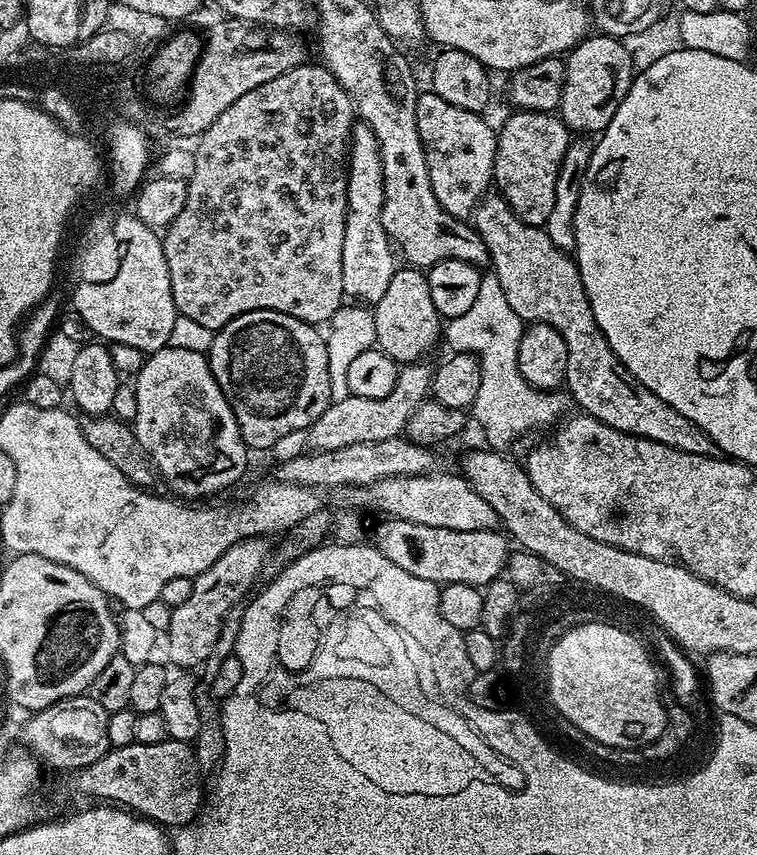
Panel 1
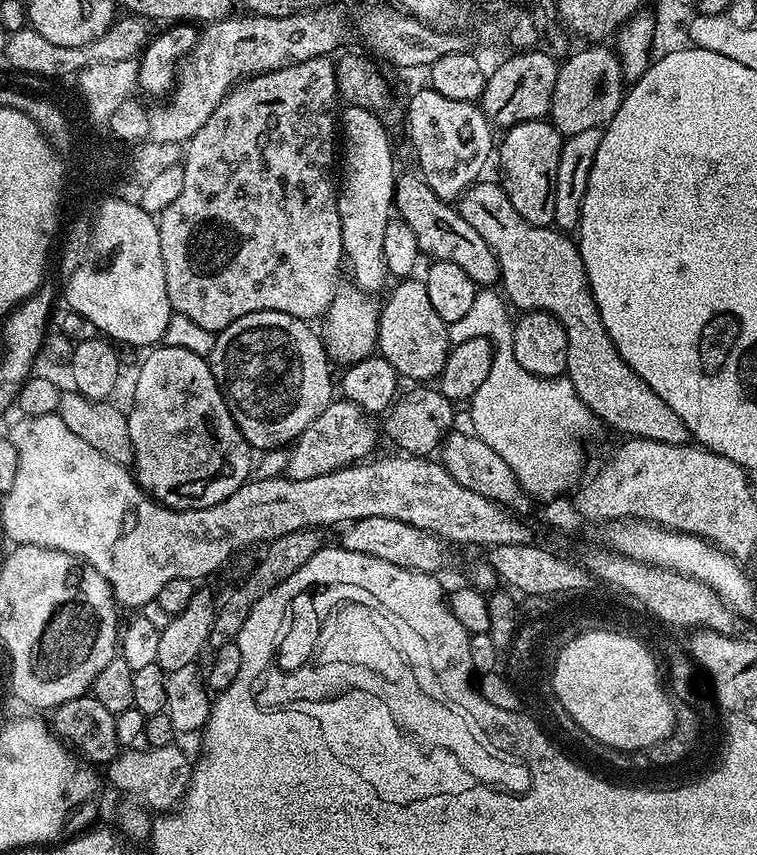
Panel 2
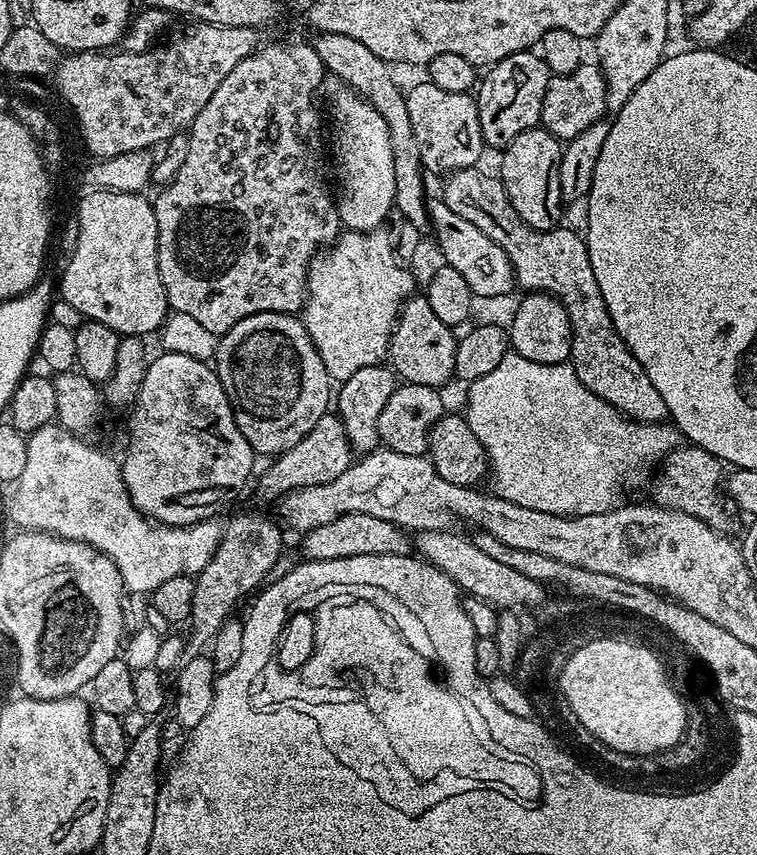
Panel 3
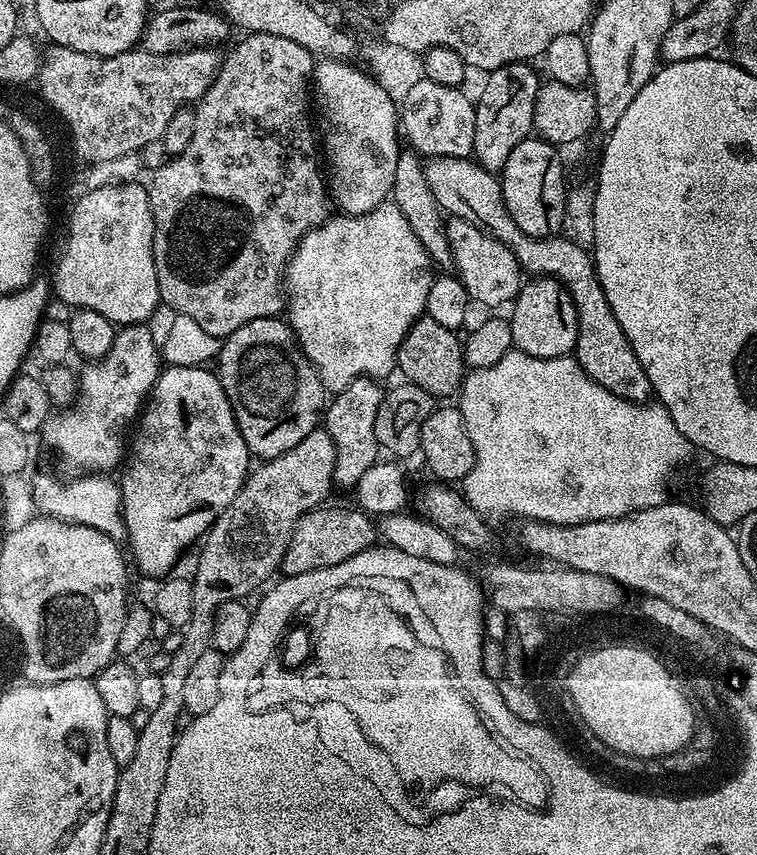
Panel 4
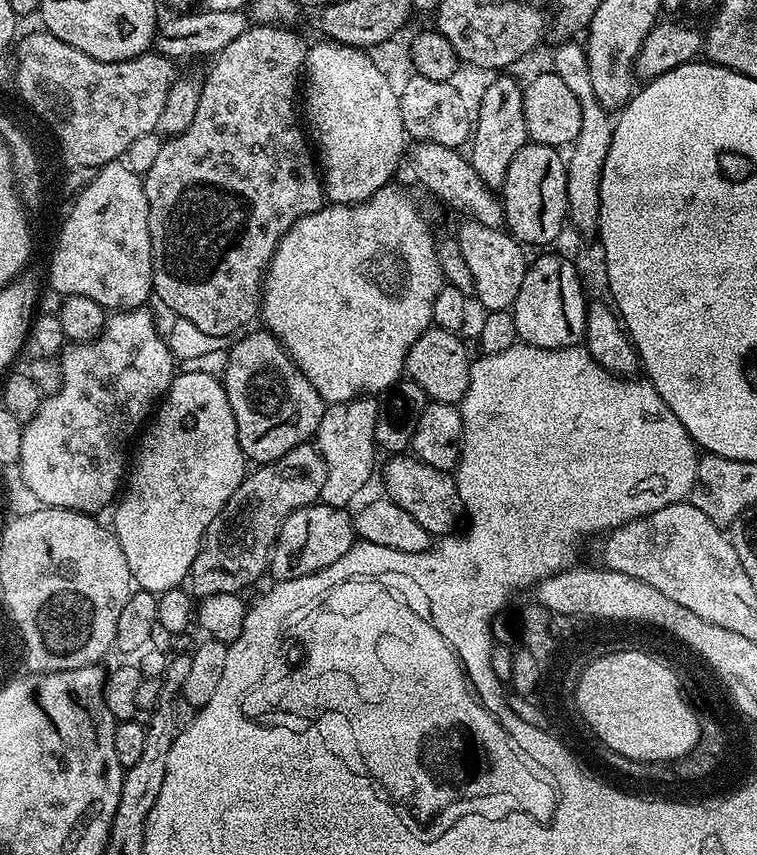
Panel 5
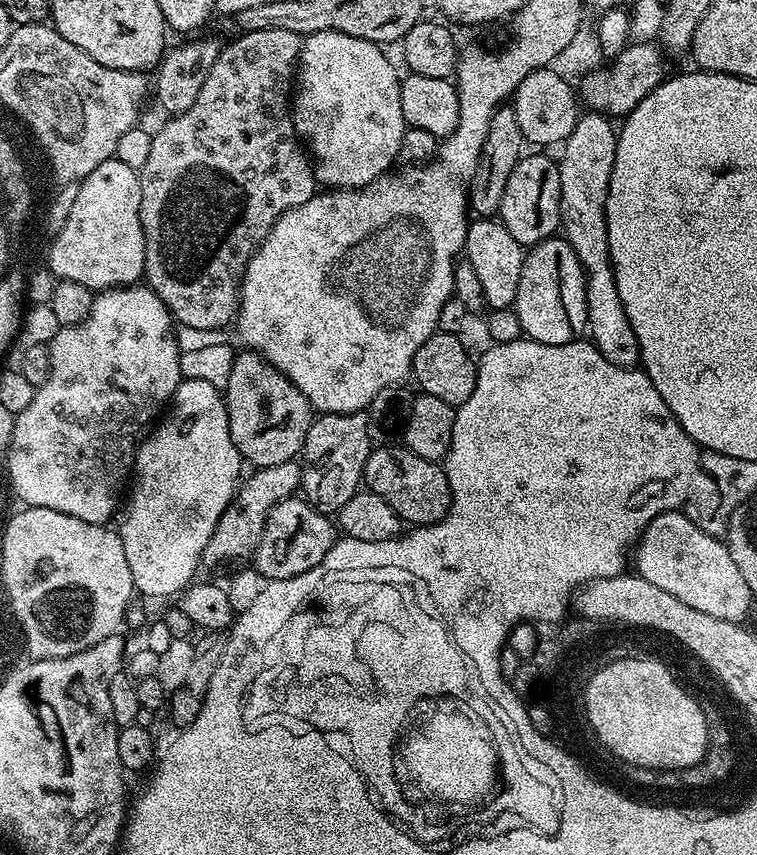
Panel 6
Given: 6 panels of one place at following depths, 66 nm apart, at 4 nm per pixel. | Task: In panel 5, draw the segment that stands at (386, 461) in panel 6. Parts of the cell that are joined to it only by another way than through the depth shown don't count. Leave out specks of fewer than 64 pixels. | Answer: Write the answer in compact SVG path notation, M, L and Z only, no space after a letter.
M392 454L387 459L382 464L387 499L402 506L402 510L406 510L406 514L410 514L410 518L419 522L432 537L453 535L461 527L465 515L464 504L456 489L455 475L434 470L434 466L426 466L412 454Z

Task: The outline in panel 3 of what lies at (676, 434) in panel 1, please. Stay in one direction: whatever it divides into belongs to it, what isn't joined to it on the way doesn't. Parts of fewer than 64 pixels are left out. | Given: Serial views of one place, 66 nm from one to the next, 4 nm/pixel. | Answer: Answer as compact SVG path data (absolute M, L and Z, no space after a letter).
M479 167L463 168L457 172L451 173L447 177L448 180L444 184L444 196L442 202L446 206L450 206L450 210L454 210L454 214L458 214L461 218L466 218L466 222L478 226L478 230L482 230L482 234L486 234L486 238L490 238L490 242L498 242L498 246L502 246L502 250L506 250L506 258L510 258L512 263L512 273L516 275L516 283L523 289L525 293L530 292L547 292L548 295L556 297L562 302L562 306L568 311L570 318L570 326L572 327L572 355L570 363L572 369L578 374L578 378L582 382L582 386L586 386L586 390L590 390L590 394L596 394L602 402L614 407L629 420L636 421L639 424L659 424L669 419L668 411L666 410L666 402L662 402L662 394L658 394L658 390L654 390L654 382L650 382L650 378L646 378L646 370L642 370L642 366L638 362L638 358L634 358L634 354L630 354L630 350L626 346L626 342L622 342L622 338L618 334L618 330L614 330L614 322L610 318L610 314L606 310L606 302L602 298L602 290L598 290L598 281L594 279L594 269L590 267L590 254L588 253L588 241L583 235L580 236L572 228L564 228L565 226L557 226L550 230L534 230L530 226L526 226L526 222L522 222L522 218L518 218L518 210L514 210L514 206L510 202L510 198L504 189L504 183L500 181L499 175L492 174L487 176L486 173L480 172Z

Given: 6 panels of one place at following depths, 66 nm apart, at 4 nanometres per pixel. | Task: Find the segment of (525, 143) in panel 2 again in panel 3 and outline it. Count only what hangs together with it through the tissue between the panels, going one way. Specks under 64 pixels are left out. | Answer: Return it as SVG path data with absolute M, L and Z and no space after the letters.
M537 126L518 134L514 142L503 149L498 175L504 183L506 194L518 210L518 218L534 230L550 230L561 223L560 187L558 186L558 166L562 151L561 141L550 135L544 127Z

